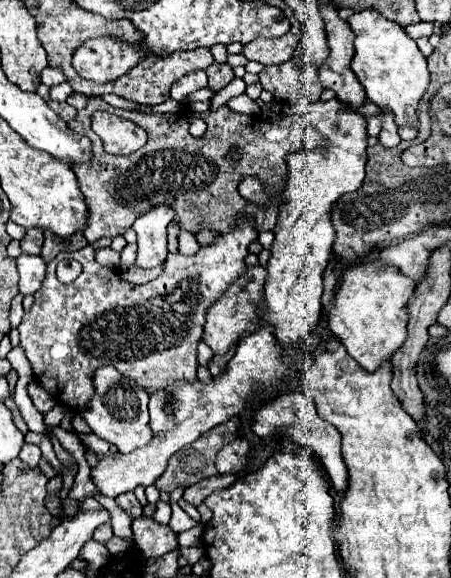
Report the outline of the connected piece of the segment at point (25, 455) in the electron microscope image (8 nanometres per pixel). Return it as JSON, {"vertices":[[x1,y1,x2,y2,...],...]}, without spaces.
{"vertices":[[23,445,19,457,21,457,25,463,29,463,31,467,37,467,37,465,39,465,39,459,41,459,41,449,39,449,37,445]]}

